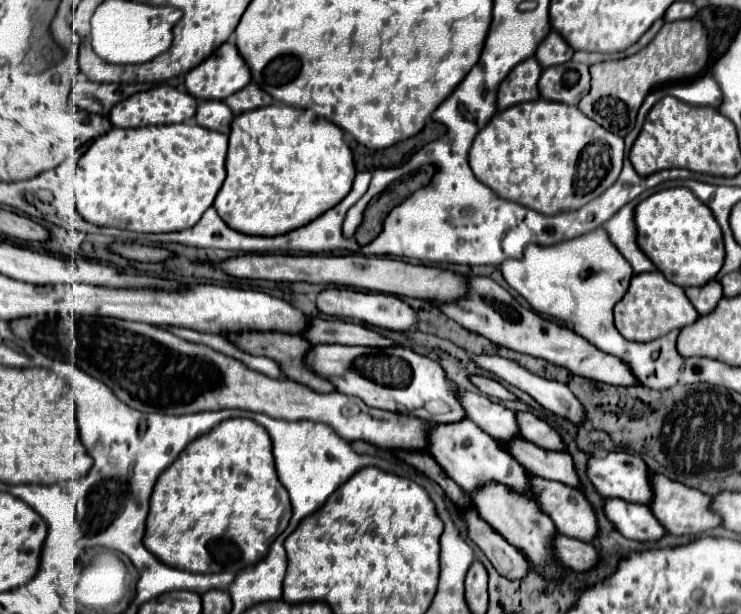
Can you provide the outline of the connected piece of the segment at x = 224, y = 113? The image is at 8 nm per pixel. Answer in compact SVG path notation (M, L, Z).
M201 101L195 113L197 125L219 133L229 133L231 119L233 119L233 113L225 105L225 101Z

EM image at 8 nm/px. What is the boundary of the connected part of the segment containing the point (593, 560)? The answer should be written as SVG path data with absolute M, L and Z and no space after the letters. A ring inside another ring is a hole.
M557 535L555 555L565 567L579 571L579 573L595 569L601 559L595 545L589 545L589 543L577 541L577 539L569 539L565 535Z

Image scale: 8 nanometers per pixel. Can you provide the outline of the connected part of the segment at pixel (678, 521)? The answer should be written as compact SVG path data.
M653 475L653 487L657 487L657 499L653 499L653 515L661 521L661 525L673 535L697 535L707 529L721 527L721 515L711 509L713 497L701 493L699 489L691 489L683 483L671 481L663 475Z

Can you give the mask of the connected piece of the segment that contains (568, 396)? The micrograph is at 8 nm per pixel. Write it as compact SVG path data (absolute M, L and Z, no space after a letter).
M471 355L471 361L473 361L479 369L485 369L485 371L493 373L497 379L503 379L503 381L507 381L509 385L515 385L517 389L529 393L529 395L531 395L539 405L543 405L545 409L549 409L549 411L553 411L553 413L557 413L557 415L561 415L561 417L573 421L573 423L583 423L583 421L585 421L583 407L581 407L581 403L575 399L575 395L569 391L567 385L561 385L561 383L557 383L557 381L547 381L547 379L543 379L543 377L539 377L539 375L527 371L525 367L517 365L517 363L511 361L511 359L505 359L505 357L501 357L501 355Z

